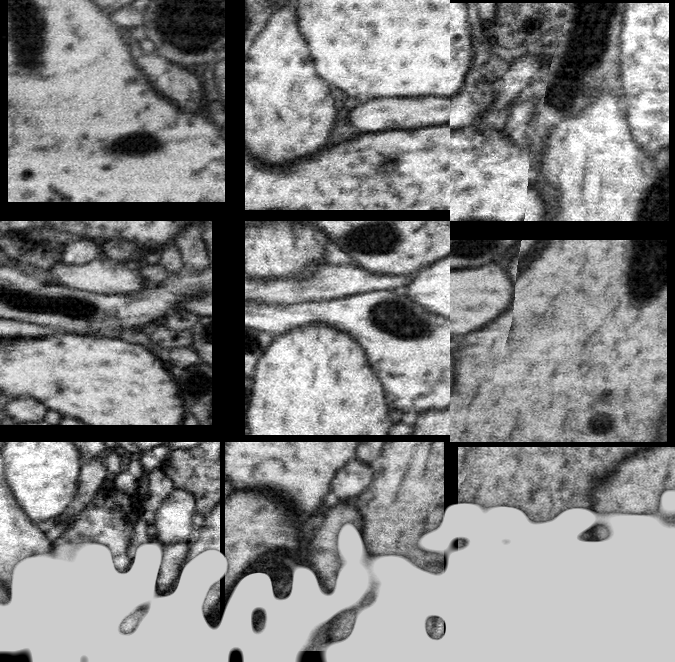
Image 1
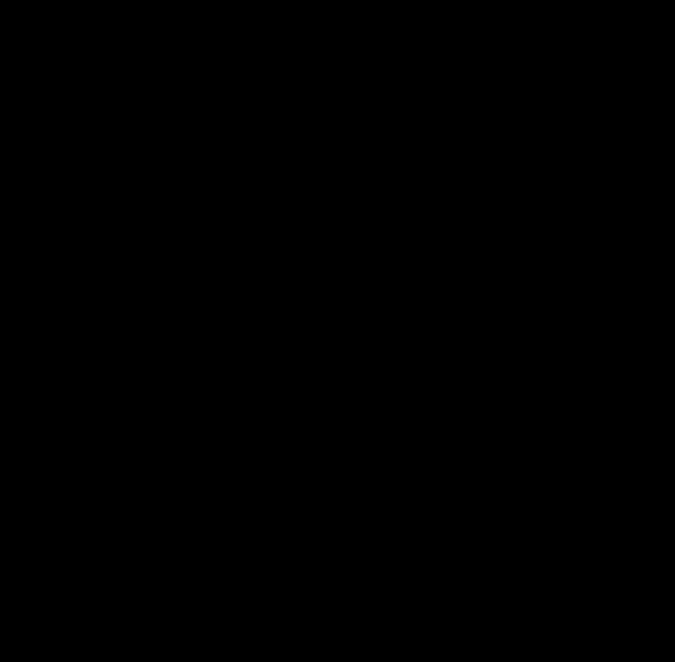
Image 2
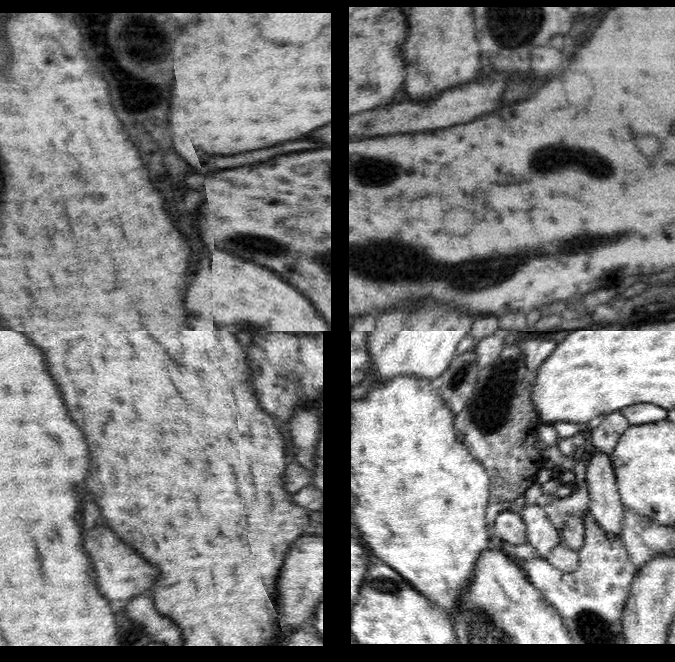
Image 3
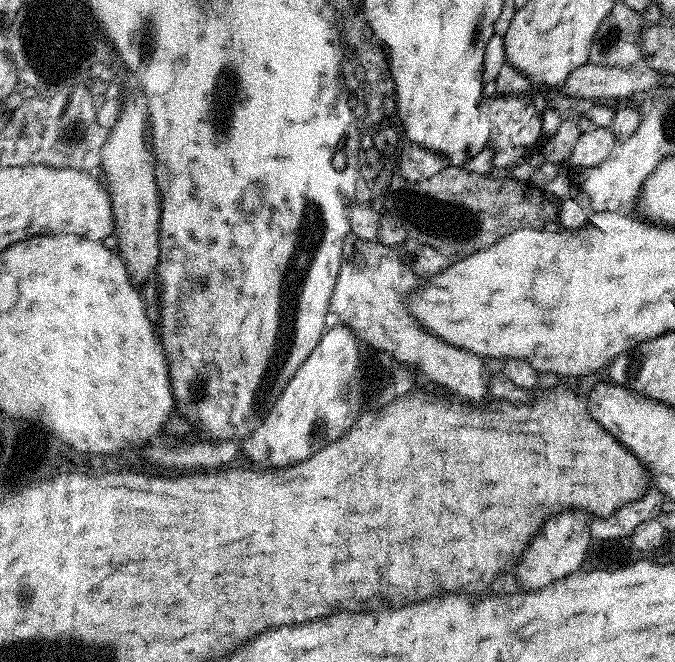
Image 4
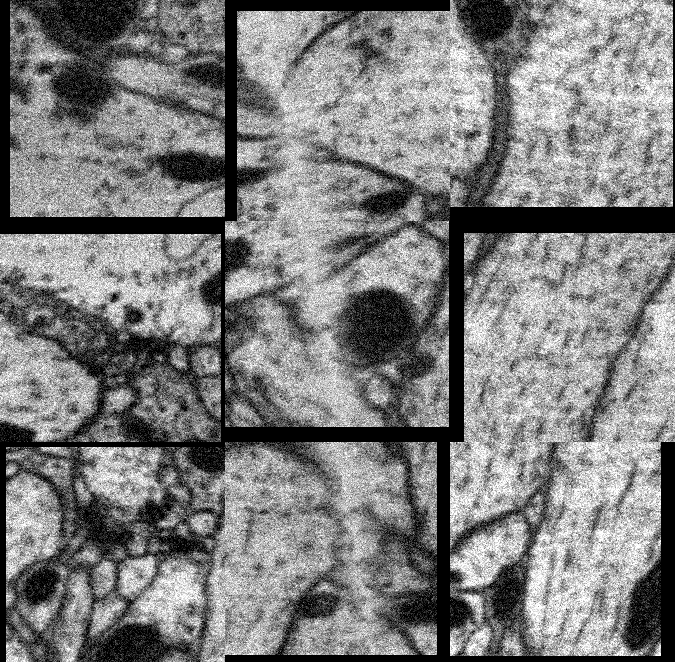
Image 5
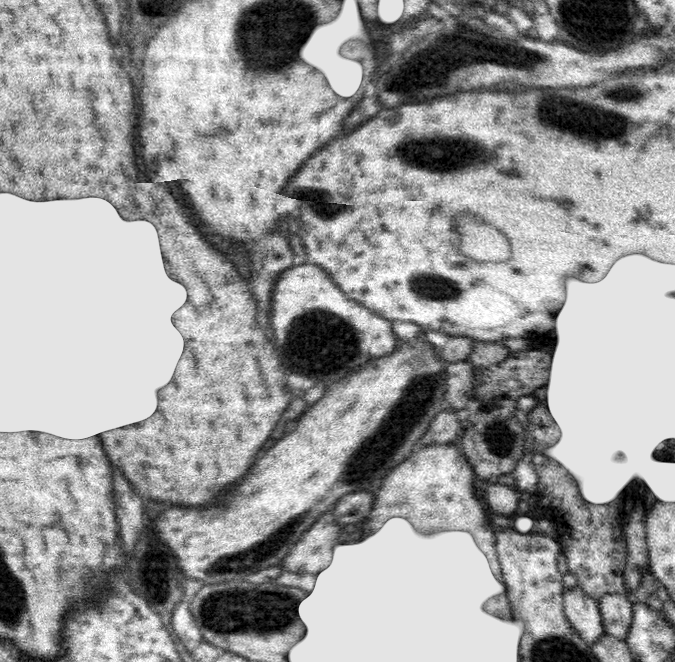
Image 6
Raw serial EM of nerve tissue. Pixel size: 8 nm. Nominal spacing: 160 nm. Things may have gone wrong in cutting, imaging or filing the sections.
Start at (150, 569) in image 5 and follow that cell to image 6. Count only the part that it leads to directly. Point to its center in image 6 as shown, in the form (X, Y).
(582, 611)

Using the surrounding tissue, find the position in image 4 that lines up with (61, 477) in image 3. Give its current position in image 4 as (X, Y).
(469, 624)

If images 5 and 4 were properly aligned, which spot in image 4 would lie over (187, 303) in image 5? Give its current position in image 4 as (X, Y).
(330, 204)

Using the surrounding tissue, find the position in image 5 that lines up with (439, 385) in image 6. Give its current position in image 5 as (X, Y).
(249, 385)

